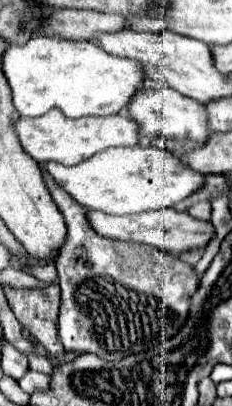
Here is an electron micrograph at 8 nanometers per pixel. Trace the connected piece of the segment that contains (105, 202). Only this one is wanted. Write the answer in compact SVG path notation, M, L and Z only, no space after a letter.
M139 145L105 149L103 153L97 153L73 167L45 163L43 169L79 205L111 215L129 215L173 207L175 203L189 197L195 189L199 189L203 181L201 173L185 167L173 153Z

